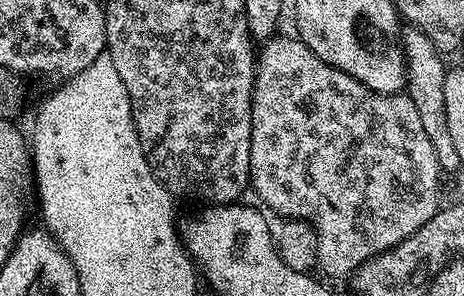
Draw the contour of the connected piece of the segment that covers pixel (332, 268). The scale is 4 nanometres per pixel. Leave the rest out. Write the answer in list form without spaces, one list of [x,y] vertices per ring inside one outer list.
[[[283,32],[267,39],[264,46],[259,47],[256,63],[256,78],[252,82],[252,135],[250,136],[250,179],[251,189],[265,202],[263,205],[269,211],[281,214],[284,220],[299,220],[309,222],[318,236],[318,266],[328,274],[351,275],[367,258],[372,258],[384,250],[391,250],[402,240],[406,240],[418,228],[422,228],[441,209],[440,178],[442,171],[434,156],[434,144],[430,144],[426,132],[422,129],[422,116],[418,116],[418,108],[409,100],[407,93],[380,94],[378,91],[366,88],[364,82],[354,80],[344,70],[334,68],[323,62],[313,50],[301,42],[299,37],[287,38]]]

